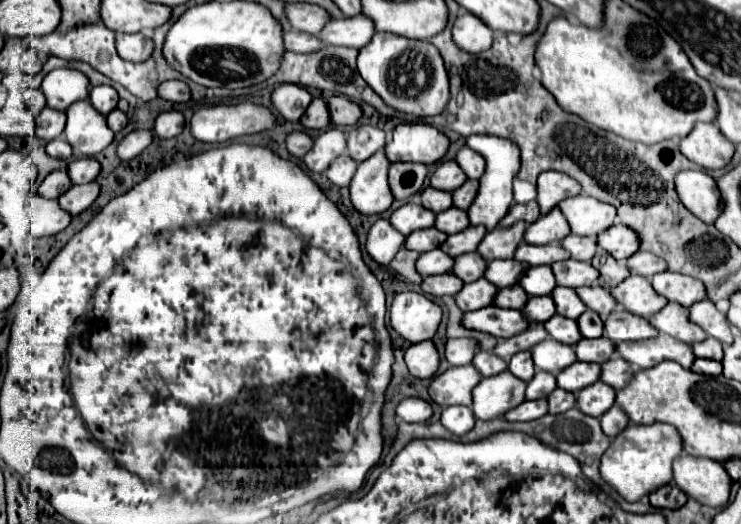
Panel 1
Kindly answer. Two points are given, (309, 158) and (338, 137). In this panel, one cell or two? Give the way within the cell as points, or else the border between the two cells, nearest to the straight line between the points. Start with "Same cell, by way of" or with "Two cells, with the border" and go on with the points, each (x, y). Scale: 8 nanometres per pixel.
Same cell, by way of (325, 152)

